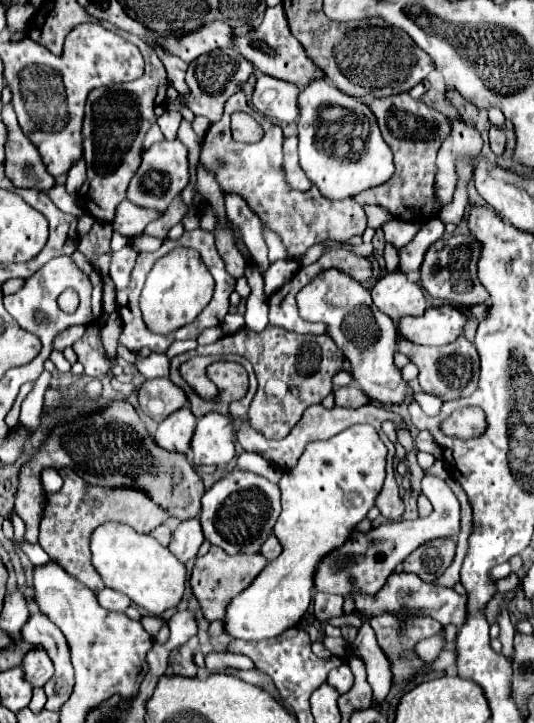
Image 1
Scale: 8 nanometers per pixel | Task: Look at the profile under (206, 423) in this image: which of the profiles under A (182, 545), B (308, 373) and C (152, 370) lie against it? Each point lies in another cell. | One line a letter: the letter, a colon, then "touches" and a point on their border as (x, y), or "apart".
A: apart
B: touches (232, 423)
C: apart

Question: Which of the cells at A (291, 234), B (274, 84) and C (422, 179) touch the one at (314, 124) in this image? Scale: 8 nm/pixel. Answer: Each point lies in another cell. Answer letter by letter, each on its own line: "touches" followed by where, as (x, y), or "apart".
A: touches (328, 197)
B: touches (297, 104)
C: touches (386, 145)

